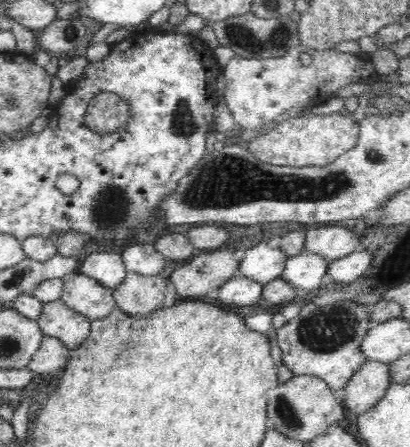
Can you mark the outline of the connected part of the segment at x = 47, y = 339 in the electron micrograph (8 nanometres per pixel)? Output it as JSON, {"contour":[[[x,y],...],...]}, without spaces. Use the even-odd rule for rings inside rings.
{"contour":[[[44,336],[40,349],[27,365],[35,374],[48,377],[68,363],[70,349],[56,337]]]}

